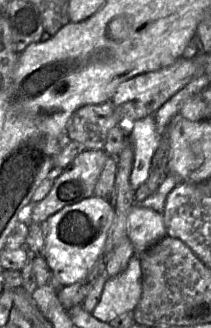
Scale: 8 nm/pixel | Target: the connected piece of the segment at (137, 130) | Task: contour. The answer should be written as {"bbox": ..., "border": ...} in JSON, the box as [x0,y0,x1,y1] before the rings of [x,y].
{"bbox":[127,114,161,189],"border":[[[149,114],[132,124],[127,137],[134,152],[130,183],[133,189],[146,183],[150,173],[151,161],[161,142],[154,114]]]}

